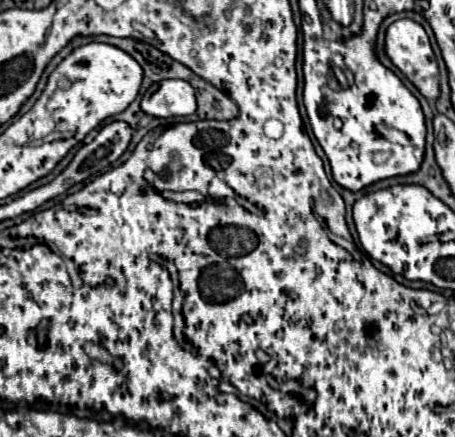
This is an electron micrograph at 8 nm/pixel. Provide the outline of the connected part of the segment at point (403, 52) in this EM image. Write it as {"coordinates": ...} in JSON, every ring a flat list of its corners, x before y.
{"coordinates":[[399,19,389,25,385,35,385,47,389,59,407,75,407,79,425,95,425,99,437,99,439,97,439,67,435,53,431,49,431,41,423,25,419,25,413,19]]}

